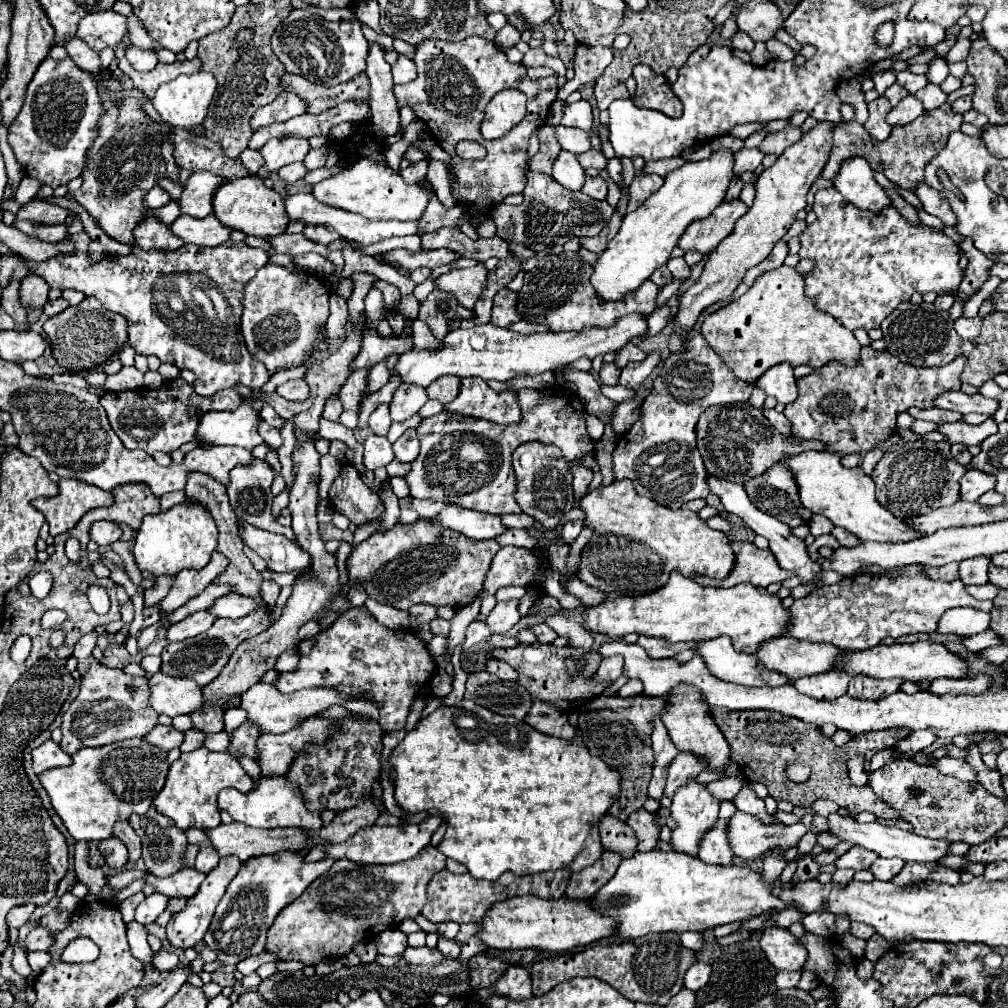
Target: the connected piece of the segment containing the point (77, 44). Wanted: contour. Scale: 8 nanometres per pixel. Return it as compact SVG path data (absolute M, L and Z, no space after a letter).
M72 38L68 42L60 42L59 45L66 47L70 58L76 62L78 68L90 72L90 74L98 74L100 72L100 58L98 54L94 54L80 38Z

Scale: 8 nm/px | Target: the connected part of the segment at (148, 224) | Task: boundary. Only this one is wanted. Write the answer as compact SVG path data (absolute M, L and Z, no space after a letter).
M156 216L142 220L138 228L134 228L134 244L142 250L178 250L184 246L184 242L178 240L178 236L174 236L170 228Z

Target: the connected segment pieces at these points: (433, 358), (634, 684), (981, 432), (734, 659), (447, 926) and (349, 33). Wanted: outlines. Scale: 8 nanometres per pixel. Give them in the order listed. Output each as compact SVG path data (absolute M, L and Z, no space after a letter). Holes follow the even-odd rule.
M632 312L622 316L610 328L584 328L580 332L542 332L542 334L516 334L494 324L476 324L470 330L452 330L446 334L444 342L436 350L410 350L400 354L394 374L400 374L404 382L414 382L420 386L430 386L438 376L478 376L482 380L510 380L516 376L536 376L546 370L560 370L570 362L586 356L594 360L606 352L616 352L630 344L634 338L644 338L648 334L646 316Z
M628 680L620 690L618 690L618 696L620 698L628 698L628 696L634 696L634 694L640 694L642 692L642 682L638 680Z
M988 418L986 422L982 424L966 424L966 422L942 422L938 424L938 432L950 442L950 444L964 444L964 446L970 446L970 444L980 444L984 438L992 436L998 432L996 428L996 422L994 418Z
M728 636L696 642L694 652L702 656L706 668L724 682L742 686L782 686L790 682L784 674L760 666L754 656L736 652Z
M452 920L438 922L436 926L438 926L438 938L450 938L452 940L456 936L456 932L458 932L458 924L452 922Z
M294 8L290 16L282 20L282 24L276 28L272 36L272 50L290 74L300 74L312 84L322 84L330 88L348 82L358 72L366 70L368 42L360 32L360 24L354 20L328 22L316 14L308 14L308 10ZM344 48L350 48L348 56Z

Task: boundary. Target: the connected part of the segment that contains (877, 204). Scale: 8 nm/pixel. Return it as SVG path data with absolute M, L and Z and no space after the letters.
M854 158L846 160L834 178L834 188L854 206L880 212L890 204L890 198L884 194L882 186L874 180L872 170L866 160Z

